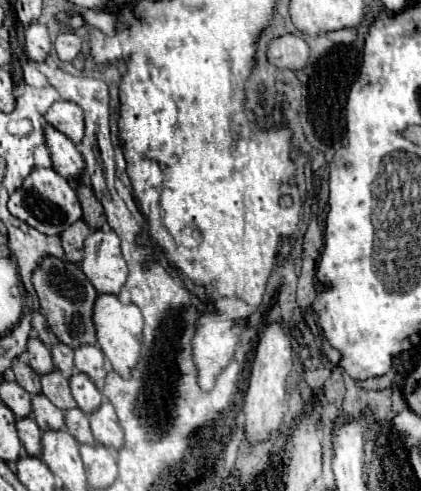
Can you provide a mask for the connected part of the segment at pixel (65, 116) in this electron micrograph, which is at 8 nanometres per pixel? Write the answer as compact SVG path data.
M57 101L45 113L45 121L67 135L75 145L83 139L83 111L71 101Z

